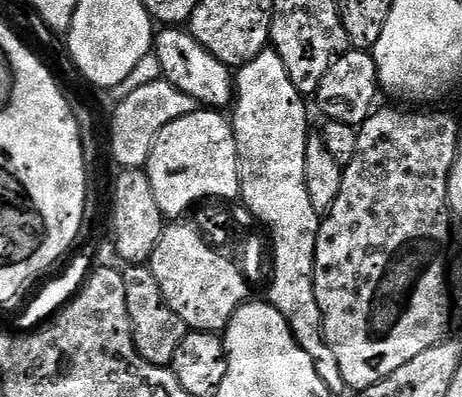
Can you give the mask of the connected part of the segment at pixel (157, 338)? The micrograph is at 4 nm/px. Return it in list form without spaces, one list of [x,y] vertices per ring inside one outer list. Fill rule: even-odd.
[[[128,265],[123,268],[122,274],[126,281],[126,309],[130,313],[130,325],[134,345],[138,353],[150,365],[155,367],[171,368],[174,353],[178,353],[178,345],[182,345],[182,337],[186,337],[190,328],[170,305],[166,305],[166,297],[162,297],[162,288],[154,278],[151,266]]]

